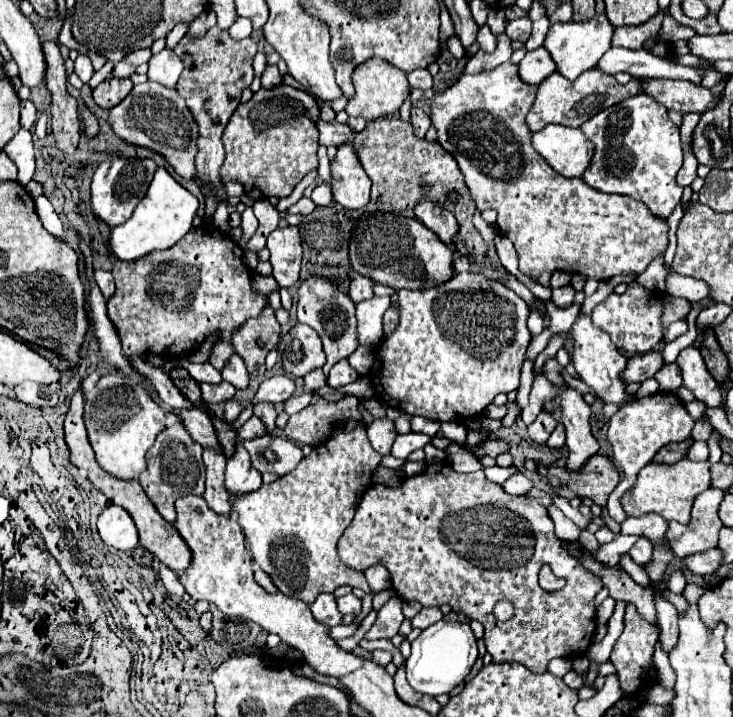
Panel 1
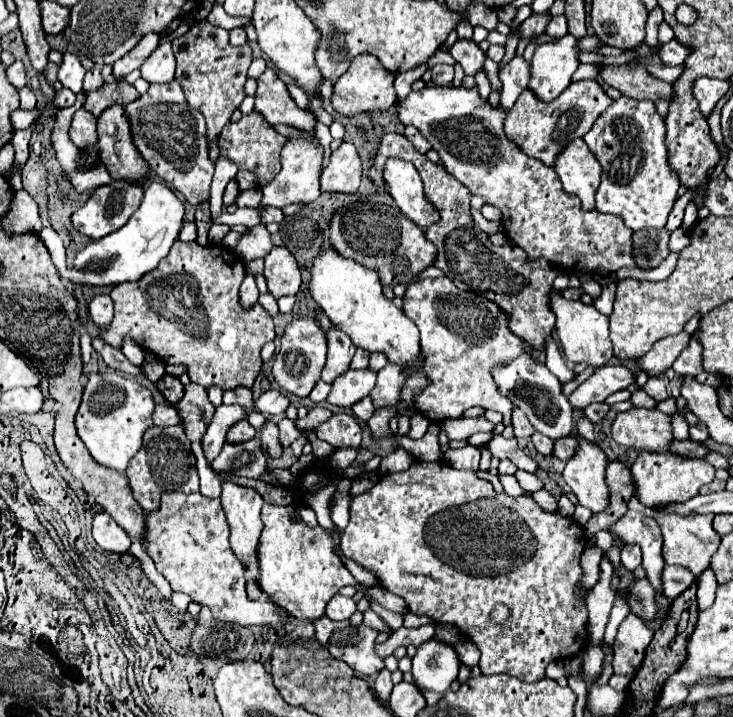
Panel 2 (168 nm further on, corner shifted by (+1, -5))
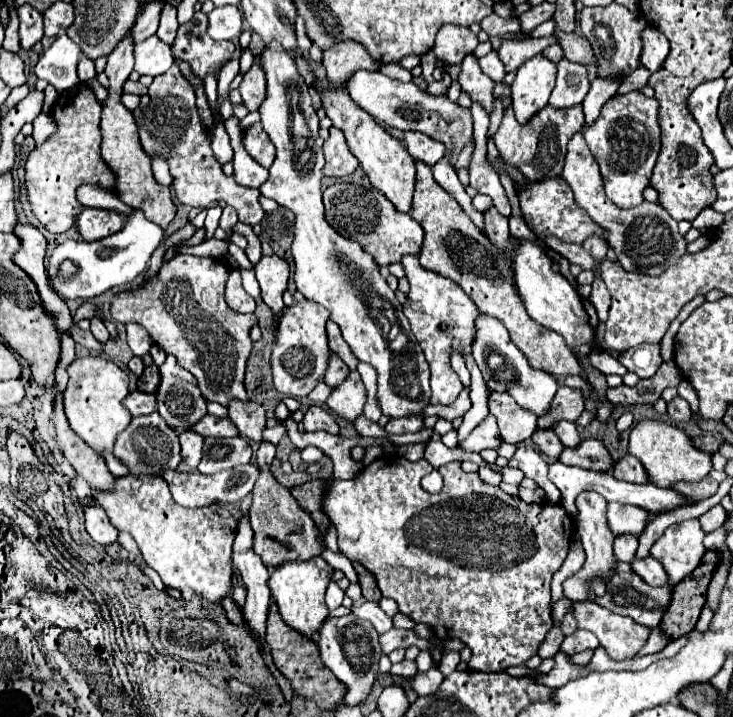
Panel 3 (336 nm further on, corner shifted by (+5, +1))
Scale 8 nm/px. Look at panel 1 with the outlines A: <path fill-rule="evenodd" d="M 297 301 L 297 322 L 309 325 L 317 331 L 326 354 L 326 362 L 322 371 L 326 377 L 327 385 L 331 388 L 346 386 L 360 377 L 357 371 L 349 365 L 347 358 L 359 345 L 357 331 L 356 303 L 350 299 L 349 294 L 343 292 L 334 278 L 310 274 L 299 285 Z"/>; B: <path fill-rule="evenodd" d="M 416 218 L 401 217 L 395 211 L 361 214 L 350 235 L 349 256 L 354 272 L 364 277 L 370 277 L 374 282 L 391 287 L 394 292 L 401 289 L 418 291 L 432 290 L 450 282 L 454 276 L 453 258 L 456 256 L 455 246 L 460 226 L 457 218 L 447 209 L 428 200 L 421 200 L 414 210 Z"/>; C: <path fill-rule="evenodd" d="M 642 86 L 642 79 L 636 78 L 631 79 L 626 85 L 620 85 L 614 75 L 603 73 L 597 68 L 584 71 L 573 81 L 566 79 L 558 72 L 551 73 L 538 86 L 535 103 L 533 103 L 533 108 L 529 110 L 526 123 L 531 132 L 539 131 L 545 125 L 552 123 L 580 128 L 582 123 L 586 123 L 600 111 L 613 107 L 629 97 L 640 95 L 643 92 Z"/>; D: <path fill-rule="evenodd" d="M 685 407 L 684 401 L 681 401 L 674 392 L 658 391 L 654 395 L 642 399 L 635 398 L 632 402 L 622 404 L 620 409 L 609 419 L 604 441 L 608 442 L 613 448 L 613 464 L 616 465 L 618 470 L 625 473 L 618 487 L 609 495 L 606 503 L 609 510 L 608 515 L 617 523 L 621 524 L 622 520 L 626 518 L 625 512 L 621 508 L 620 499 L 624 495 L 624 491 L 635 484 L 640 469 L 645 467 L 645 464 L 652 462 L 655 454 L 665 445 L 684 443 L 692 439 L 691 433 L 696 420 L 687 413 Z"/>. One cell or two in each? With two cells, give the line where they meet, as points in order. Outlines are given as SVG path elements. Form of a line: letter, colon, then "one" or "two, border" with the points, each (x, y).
A: two, border (346, 358), (341, 358), (329, 370), (326, 378)
B: two, border (416, 218), (438, 238), (454, 249)
C: one
D: one

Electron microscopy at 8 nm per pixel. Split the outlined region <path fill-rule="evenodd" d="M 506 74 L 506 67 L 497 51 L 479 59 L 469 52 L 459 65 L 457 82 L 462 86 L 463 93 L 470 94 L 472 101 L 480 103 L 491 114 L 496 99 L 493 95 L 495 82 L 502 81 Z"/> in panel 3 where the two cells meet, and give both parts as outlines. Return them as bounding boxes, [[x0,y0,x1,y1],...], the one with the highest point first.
[[479,51,507,82],[457,52,496,114]]

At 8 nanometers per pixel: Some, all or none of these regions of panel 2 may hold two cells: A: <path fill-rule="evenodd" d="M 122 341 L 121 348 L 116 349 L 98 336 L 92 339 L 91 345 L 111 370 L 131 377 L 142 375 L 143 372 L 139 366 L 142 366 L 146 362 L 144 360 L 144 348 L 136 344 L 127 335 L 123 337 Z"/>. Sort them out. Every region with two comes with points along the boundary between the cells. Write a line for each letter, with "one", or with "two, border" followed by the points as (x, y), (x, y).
A: two, border (120, 349), (128, 359), (138, 368)

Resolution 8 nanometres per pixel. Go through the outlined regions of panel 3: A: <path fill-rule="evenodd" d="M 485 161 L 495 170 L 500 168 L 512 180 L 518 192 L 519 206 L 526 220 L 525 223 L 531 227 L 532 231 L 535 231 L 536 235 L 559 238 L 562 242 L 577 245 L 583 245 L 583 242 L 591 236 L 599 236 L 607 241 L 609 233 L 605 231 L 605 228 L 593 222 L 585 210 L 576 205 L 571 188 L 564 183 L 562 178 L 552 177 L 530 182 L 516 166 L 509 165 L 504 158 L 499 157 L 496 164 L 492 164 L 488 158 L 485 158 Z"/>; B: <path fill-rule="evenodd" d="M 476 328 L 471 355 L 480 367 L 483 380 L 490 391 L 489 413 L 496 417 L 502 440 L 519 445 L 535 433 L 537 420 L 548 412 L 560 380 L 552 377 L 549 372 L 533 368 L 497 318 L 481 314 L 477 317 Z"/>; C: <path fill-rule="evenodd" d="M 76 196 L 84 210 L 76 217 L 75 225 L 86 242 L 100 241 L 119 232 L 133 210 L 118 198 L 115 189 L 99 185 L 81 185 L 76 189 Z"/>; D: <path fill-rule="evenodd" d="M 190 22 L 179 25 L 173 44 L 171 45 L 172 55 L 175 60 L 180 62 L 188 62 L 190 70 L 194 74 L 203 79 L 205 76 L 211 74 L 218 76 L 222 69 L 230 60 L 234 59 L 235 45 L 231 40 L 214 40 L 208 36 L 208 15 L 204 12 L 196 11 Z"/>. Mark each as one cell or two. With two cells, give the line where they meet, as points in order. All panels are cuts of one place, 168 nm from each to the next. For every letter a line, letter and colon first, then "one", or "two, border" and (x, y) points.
A: one
B: two, border (490, 392), (492, 390), (506, 392), (525, 409), (530, 409), (538, 417)
C: two, border (84, 207), (113, 209), (125, 217)
D: one

